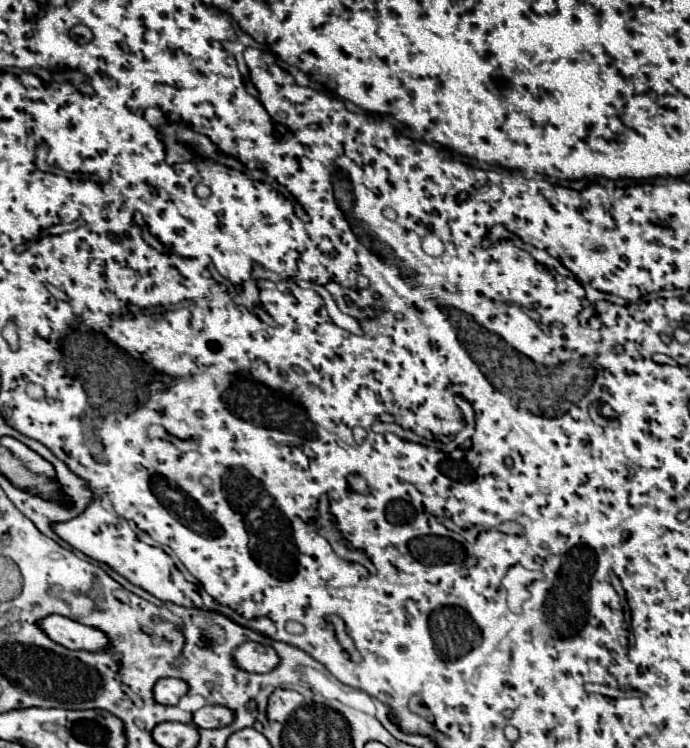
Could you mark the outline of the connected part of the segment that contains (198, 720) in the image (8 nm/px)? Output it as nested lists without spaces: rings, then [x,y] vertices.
[[[204,706],[194,712],[194,724],[198,728],[224,728],[234,722],[234,712],[226,706]]]

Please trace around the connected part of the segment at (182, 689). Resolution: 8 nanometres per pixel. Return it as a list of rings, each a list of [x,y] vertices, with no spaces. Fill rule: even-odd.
[[[162,678],[154,686],[156,702],[170,704],[170,706],[176,706],[186,692],[188,692],[188,684],[178,678]]]

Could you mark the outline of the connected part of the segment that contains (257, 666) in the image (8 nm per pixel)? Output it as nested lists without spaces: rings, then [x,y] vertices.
[[[244,642],[236,648],[234,660],[242,670],[248,672],[270,672],[280,664],[280,656],[272,646],[258,644],[258,642]]]

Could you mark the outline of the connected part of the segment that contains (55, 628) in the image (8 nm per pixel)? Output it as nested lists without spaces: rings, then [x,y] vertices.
[[[52,614],[40,622],[40,628],[58,644],[70,648],[70,650],[86,650],[86,652],[100,652],[108,650],[110,638],[94,628],[80,624],[76,620]]]

